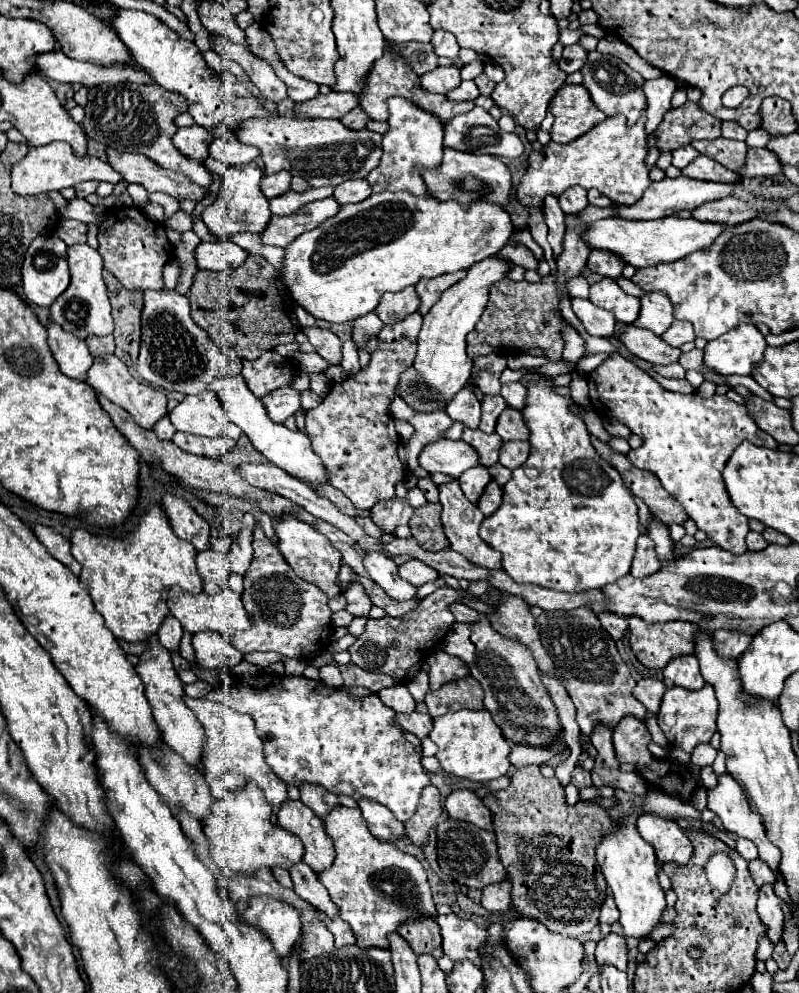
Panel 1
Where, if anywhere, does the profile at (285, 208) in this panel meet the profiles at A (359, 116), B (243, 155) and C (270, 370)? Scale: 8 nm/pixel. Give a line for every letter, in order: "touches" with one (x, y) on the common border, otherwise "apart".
A: apart
B: apart
C: apart

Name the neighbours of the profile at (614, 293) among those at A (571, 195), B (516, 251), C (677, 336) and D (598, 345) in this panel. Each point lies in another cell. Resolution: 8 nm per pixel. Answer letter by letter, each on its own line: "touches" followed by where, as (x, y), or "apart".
A: apart
B: apart
C: apart
D: apart

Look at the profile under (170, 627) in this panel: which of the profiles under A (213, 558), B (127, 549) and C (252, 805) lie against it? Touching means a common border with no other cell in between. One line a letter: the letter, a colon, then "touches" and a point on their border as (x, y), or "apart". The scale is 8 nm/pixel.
A: apart
B: touches (161, 622)
C: apart

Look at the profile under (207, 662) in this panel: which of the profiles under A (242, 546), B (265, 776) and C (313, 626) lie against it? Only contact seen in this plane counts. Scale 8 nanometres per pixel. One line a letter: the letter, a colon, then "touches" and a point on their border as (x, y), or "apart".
A: apart
B: apart
C: touches (235, 646)

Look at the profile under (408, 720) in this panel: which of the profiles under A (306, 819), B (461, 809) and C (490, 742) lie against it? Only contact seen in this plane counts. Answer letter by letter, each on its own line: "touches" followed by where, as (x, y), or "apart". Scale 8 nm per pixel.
A: apart
B: apart
C: touches (432, 726)

